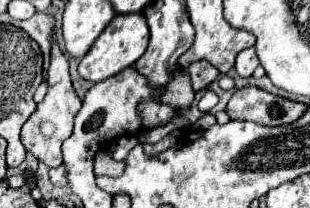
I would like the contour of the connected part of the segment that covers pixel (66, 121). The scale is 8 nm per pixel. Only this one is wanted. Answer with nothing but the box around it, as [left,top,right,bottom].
[20,34,82,168]

